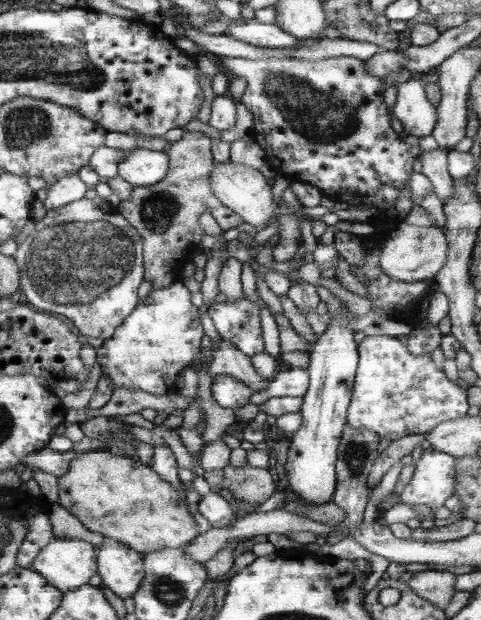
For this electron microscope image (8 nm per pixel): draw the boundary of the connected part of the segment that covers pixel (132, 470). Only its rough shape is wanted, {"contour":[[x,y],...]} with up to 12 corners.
{"contour":[[89,451],[57,502],[142,554],[198,537],[185,497],[137,458]]}

